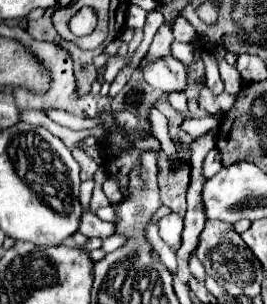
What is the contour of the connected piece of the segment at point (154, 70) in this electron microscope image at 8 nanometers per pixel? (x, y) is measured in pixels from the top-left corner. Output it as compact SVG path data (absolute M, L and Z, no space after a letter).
M166 55L166 59L144 67L144 81L164 93L180 93L186 89L186 67L172 55Z

